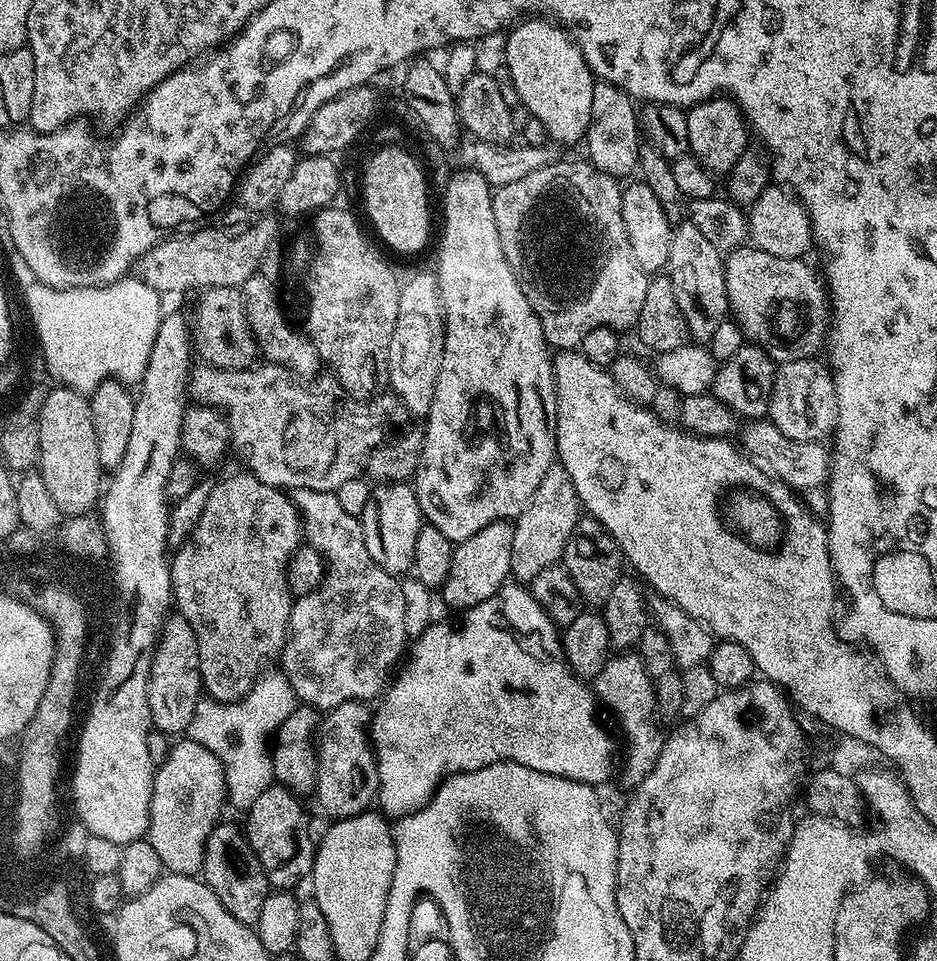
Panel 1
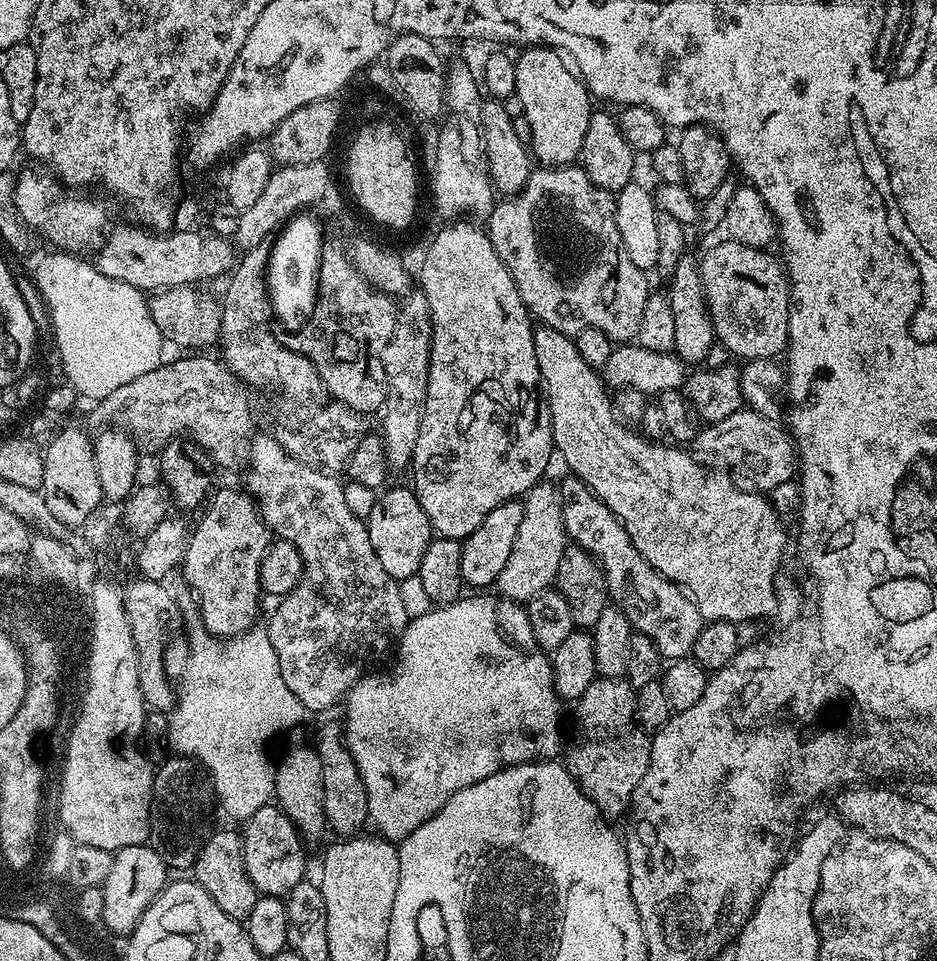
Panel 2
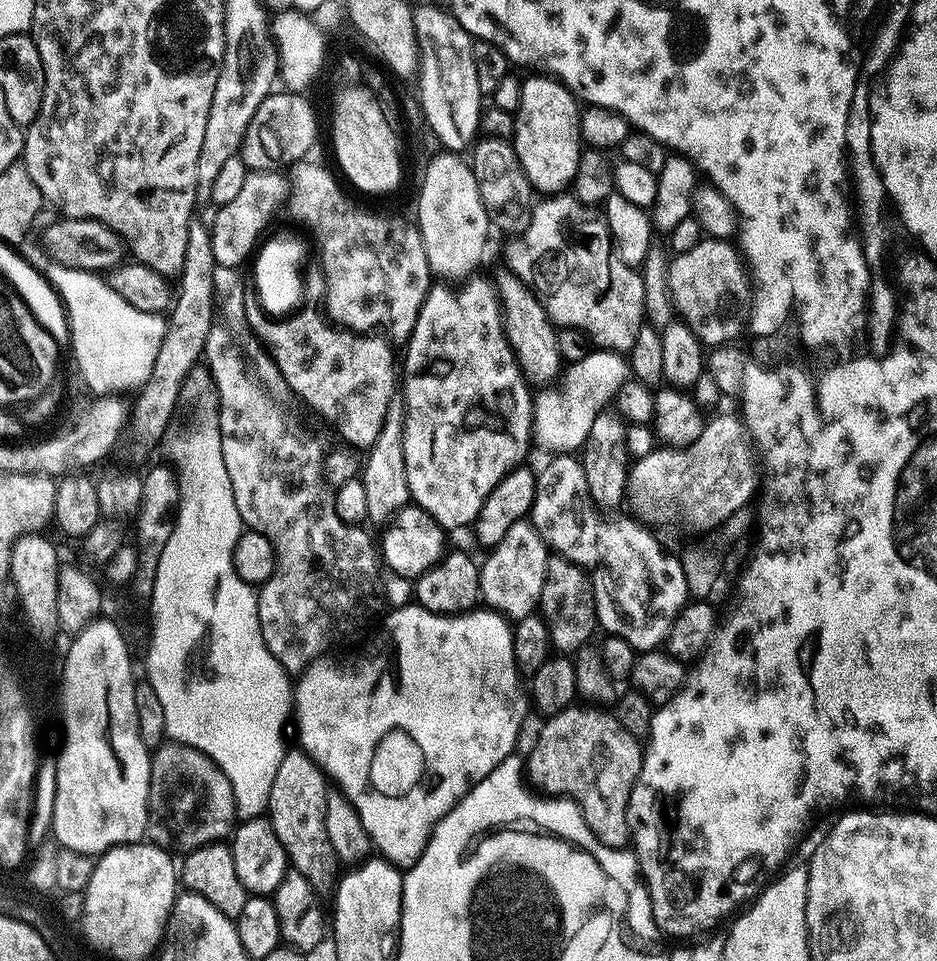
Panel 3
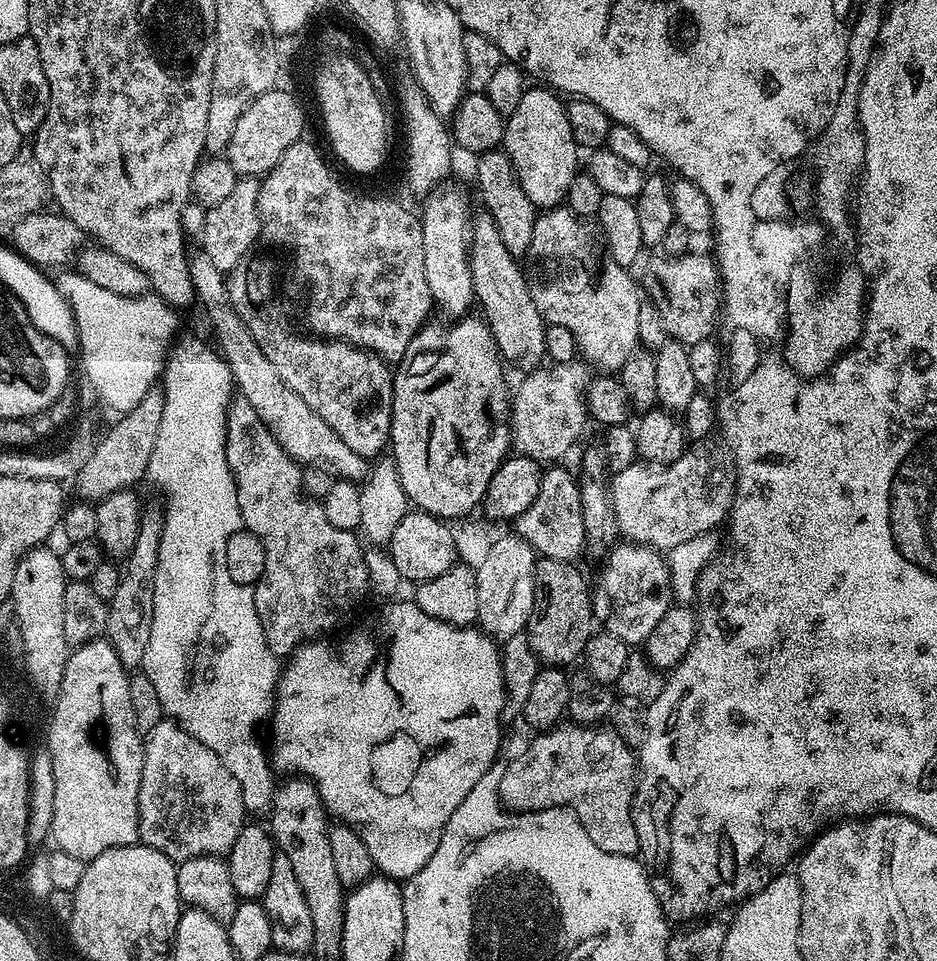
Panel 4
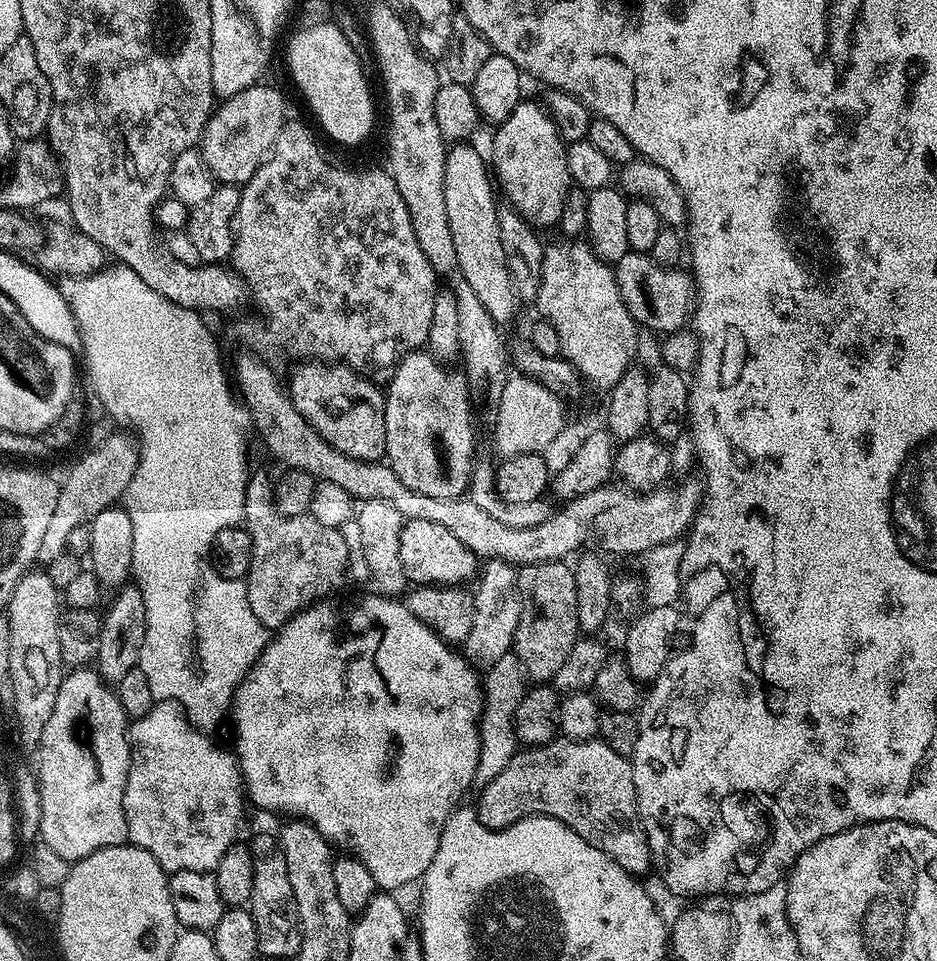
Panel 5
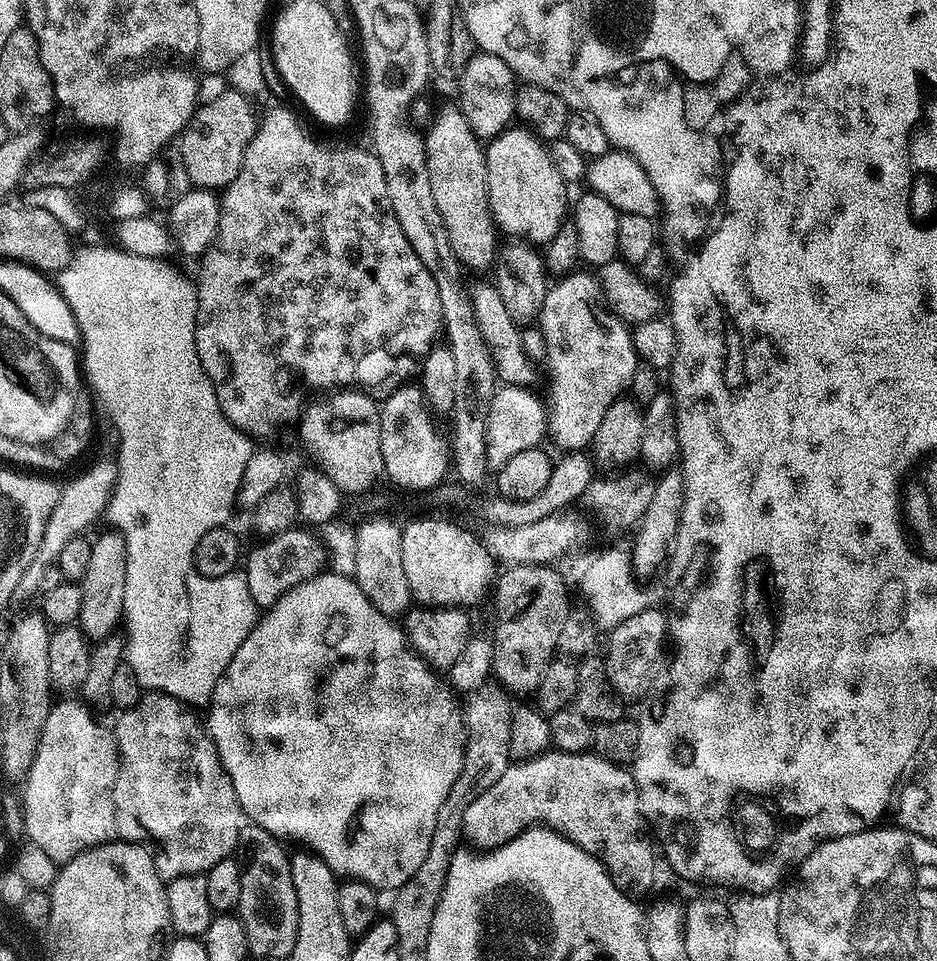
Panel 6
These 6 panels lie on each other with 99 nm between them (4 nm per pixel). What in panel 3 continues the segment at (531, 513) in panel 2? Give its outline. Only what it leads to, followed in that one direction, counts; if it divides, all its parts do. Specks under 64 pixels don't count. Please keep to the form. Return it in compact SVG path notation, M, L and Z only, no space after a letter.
M527 519L514 522L514 526L506 530L506 538L502 538L502 542L498 542L487 555L480 564L480 595L483 603L512 622L533 615L540 602L550 559L550 549L535 528Z

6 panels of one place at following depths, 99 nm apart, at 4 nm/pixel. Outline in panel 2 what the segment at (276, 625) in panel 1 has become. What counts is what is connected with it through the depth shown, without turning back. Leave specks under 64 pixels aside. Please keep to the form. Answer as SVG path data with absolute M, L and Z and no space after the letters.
M237 488L211 493L203 509L204 517L196 533L191 533L182 561L184 580L196 591L200 603L199 623L217 638L231 638L253 627L252 619L262 597L260 570L270 547L270 533L255 500L247 491Z

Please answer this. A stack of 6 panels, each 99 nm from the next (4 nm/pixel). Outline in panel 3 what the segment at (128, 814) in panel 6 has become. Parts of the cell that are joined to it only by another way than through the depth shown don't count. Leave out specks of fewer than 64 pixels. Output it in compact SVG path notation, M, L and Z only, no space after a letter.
M164 742L151 758L147 839L173 854L187 854L207 844L227 841L238 823L230 778L209 756L185 744Z

